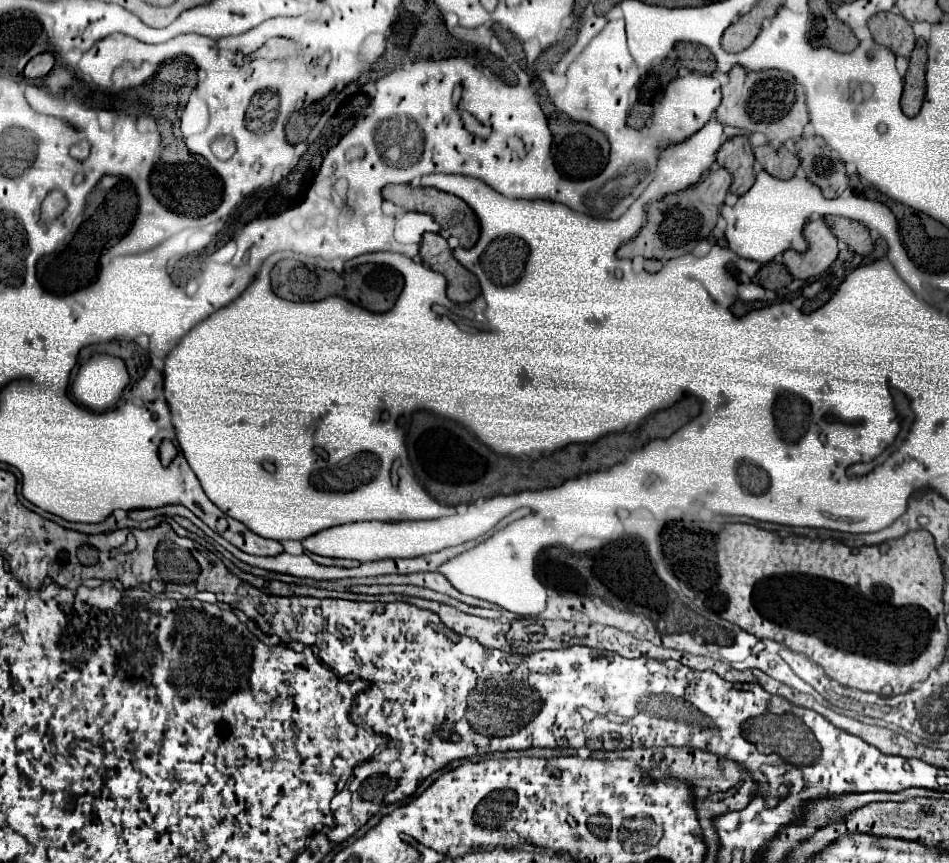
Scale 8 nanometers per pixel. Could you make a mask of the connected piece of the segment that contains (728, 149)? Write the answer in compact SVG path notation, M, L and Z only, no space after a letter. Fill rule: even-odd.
M745 137L729 139L719 149L719 155L717 155L715 163L731 173L731 177L733 177L731 193L743 195L755 183L755 173L753 173L755 157L753 157L751 145L749 145L749 141Z

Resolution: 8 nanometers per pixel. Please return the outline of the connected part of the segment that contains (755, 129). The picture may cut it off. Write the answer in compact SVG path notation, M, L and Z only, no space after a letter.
M733 67L729 83L723 87L721 105L717 107L717 121L751 133L763 133L769 141L799 139L803 127L809 123L803 87L785 71L743 71L743 67Z

